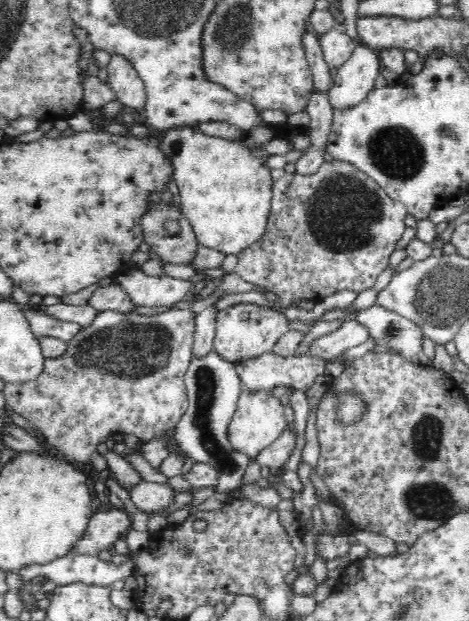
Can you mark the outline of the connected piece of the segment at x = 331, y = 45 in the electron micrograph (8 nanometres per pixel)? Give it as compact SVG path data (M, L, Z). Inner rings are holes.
M331 27L317 36L324 60L331 67L340 66L347 61L355 42L345 34L343 28Z

